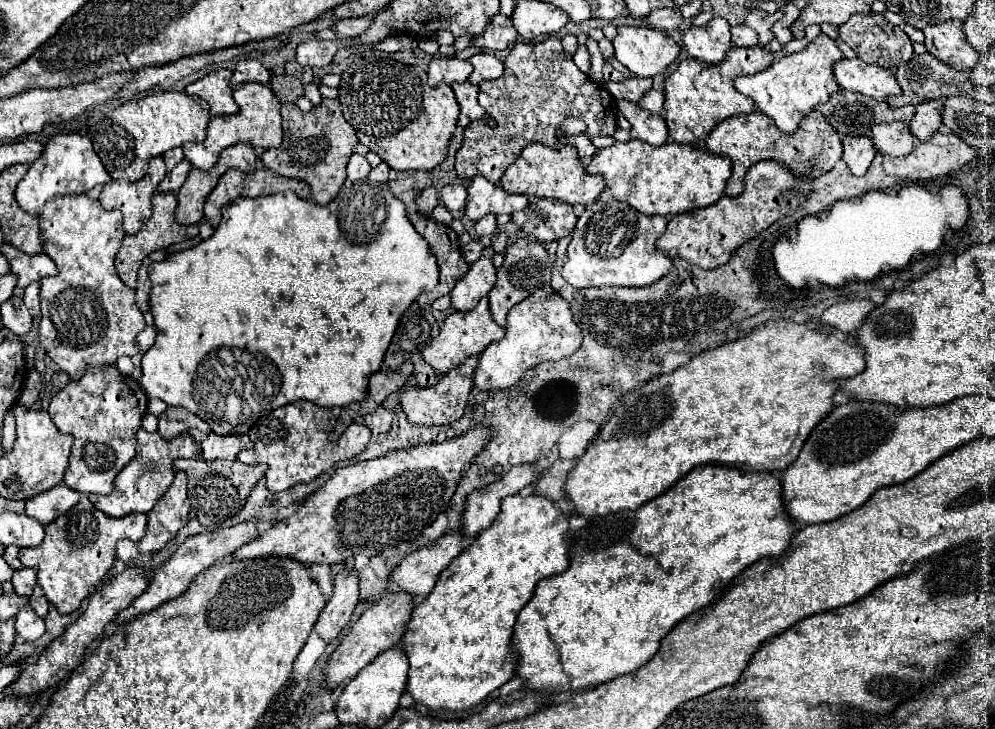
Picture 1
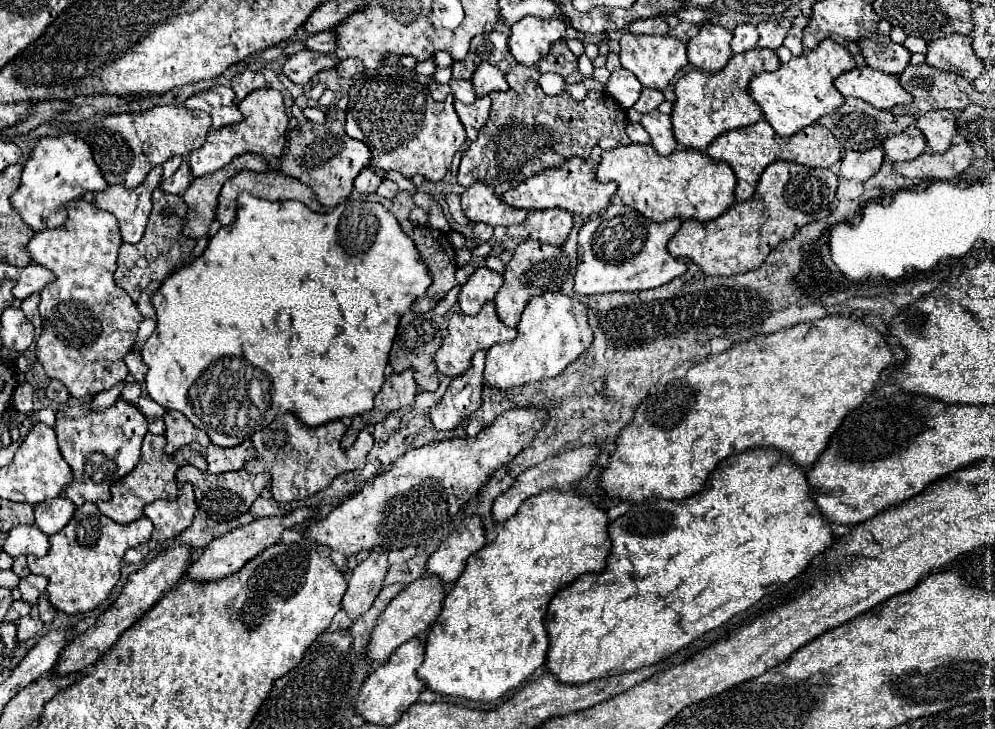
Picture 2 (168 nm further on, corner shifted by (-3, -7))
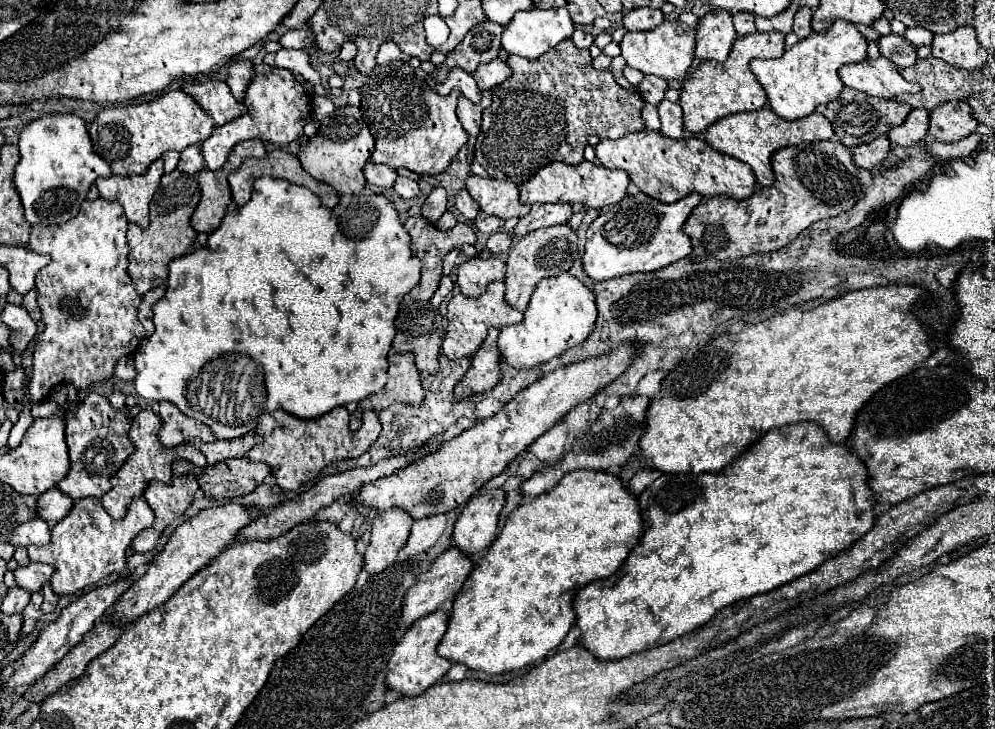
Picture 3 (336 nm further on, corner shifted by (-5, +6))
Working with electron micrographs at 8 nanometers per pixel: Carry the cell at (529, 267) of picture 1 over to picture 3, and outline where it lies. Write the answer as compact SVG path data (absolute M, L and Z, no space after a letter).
M568 225L530 231L508 253L508 261L506 261L508 271L504 279L506 303L518 311L526 311L536 283L544 277L554 277L568 271L576 257L578 257L578 237Z

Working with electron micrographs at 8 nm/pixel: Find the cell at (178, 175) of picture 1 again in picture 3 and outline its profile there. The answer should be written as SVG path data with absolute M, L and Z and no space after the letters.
M192 145L192 147L186 147L182 153L180 153L180 163L178 163L178 171L182 173L198 173L204 169L204 157L200 153L200 147L198 145Z

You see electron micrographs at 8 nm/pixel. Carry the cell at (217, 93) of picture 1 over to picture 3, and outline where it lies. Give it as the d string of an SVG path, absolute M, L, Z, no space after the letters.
M224 81L184 85L184 91L192 95L206 111L210 111L216 125L224 125L246 113L246 105L234 99L230 87Z

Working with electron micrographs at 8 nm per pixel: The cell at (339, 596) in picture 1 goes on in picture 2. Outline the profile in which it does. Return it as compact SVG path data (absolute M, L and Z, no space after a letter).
M372 550L364 562L354 568L354 574L348 582L348 590L342 598L342 608L348 610L350 618L362 616L382 590L384 576L388 572L388 552Z

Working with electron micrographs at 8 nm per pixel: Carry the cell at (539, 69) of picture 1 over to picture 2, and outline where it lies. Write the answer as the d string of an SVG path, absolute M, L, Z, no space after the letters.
M558 40L552 46L548 58L544 58L536 66L522 66L514 62L510 66L510 72L506 74L510 90L490 94L490 118L460 160L458 182L462 186L468 188L474 182L484 182L492 186L498 196L502 196L506 190L512 190L516 184L546 168L560 168L564 160L572 156L580 156L586 160L590 156L590 150L604 136L612 136L624 146L630 144L630 138L626 134L626 110L610 94L588 90L586 98L580 102L574 100L566 90L556 96L546 96L538 84L538 78L548 70L560 74L566 84L582 82L578 58L568 50L564 40Z

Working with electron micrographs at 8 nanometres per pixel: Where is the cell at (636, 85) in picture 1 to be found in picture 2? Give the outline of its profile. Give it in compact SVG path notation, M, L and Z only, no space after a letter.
M642 88L642 94L638 98L638 102L634 104L634 108L642 114L650 112L650 110L656 110L660 104L664 102L664 94L660 90L654 90L654 88Z

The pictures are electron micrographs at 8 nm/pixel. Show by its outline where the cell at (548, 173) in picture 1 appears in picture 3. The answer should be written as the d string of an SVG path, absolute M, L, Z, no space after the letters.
M582 161L578 165L566 165L566 163L550 163L536 171L526 183L520 185L520 201L522 203L570 203L570 205L582 205L592 209L602 209L618 203L626 195L630 179L620 169L608 169L600 163Z

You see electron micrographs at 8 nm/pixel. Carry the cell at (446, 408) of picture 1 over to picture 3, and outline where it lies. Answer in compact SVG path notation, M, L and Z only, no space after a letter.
M488 329L488 337L480 345L478 353L470 361L470 369L466 375L456 383L454 397L456 401L464 401L476 393L484 393L492 389L500 379L500 357L496 349L498 329Z

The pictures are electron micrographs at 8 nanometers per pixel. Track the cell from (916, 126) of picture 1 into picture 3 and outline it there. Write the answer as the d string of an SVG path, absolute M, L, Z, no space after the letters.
M948 101L930 111L928 135L936 141L960 141L976 129L976 119L966 101Z

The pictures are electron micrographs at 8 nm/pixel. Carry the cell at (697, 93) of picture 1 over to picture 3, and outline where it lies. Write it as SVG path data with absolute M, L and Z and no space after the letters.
M754 33L750 37L738 37L730 49L730 55L724 63L716 61L702 61L690 79L684 81L680 91L680 107L684 111L684 127L690 133L702 133L718 119L742 113L742 111L756 111L766 105L766 91L750 71L750 61L756 57L772 59L784 53L784 35L782 33Z

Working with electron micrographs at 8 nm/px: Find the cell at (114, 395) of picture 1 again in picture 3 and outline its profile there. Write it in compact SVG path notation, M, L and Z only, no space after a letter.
M88 393L74 411L66 413L66 443L70 451L70 471L58 483L58 489L70 495L72 499L82 497L98 497L112 487L110 477L118 473L124 461L134 453L134 441L130 439L128 431L132 427L130 409L114 409L110 401L98 393Z

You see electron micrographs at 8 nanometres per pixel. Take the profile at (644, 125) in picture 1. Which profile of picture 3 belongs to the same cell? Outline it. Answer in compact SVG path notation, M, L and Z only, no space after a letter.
M662 101L658 105L658 115L660 115L660 121L662 121L662 135L670 137L670 139L682 139L682 131L684 131L684 125L682 125L682 109L678 103L672 103L672 101Z

